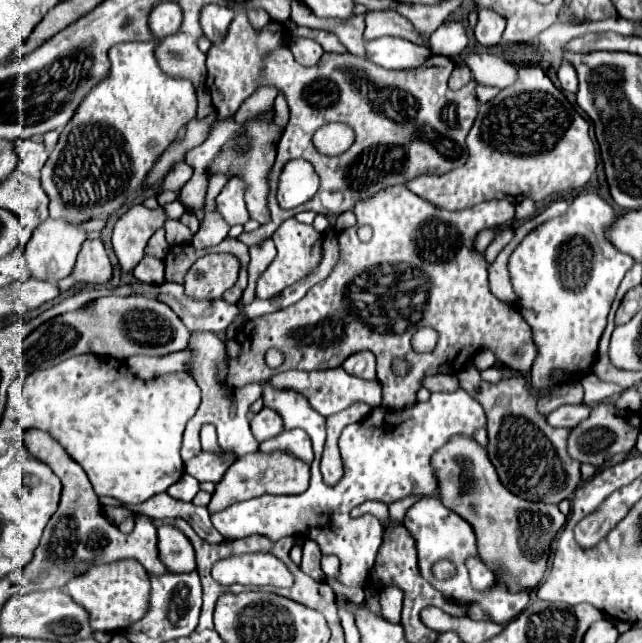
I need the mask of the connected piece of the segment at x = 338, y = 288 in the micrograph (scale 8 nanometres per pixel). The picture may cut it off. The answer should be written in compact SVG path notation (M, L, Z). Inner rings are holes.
M388 187L384 191L378 191L372 195L372 199L362 199L352 209L358 225L366 223L372 227L374 235L368 243L362 243L356 237L356 227L348 227L340 231L338 245L340 245L340 259L332 273L318 285L314 285L306 299L290 305L288 309L282 309L278 313L258 317L250 321L248 325L242 325L236 341L240 345L240 355L230 357L226 353L226 365L228 365L228 377L226 385L230 389L244 387L248 383L262 383L268 381L268 377L276 375L278 371L286 369L332 369L340 367L352 353L358 351L372 351L378 359L378 377L382 384L382 403L384 409L398 410L416 402L416 393L421 388L424 377L438 375L438 373L456 373L458 371L458 357L460 367L468 365L476 351L490 349L496 355L496 363L504 365L508 369L520 371L524 375L530 373L532 363L536 359L536 343L532 339L532 329L524 321L524 317L518 313L516 307L496 299L488 289L488 265L484 261L482 253L476 253L472 243L478 231L496 227L500 223L506 223L514 217L514 205L508 201L484 201L476 207L464 209L464 211L446 211L438 209L432 203L426 203L418 195L414 195L406 187ZM422 327L432 327L440 333L440 341L432 353L416 353L412 349L412 335ZM268 349L280 349L284 355L284 363L276 369L270 369L266 365L266 351ZM402 357L410 363L410 373L405 377L398 377L392 373L392 359Z

